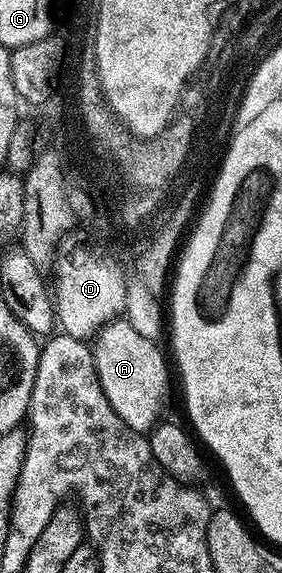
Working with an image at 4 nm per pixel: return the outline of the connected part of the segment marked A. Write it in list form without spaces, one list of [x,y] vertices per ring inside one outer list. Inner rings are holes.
[[[127,320],[105,323],[94,338],[92,355],[102,392],[110,400],[110,408],[130,424],[130,428],[141,432],[151,431],[161,417],[164,397],[168,394],[168,366],[164,354],[156,342],[129,330]]]

